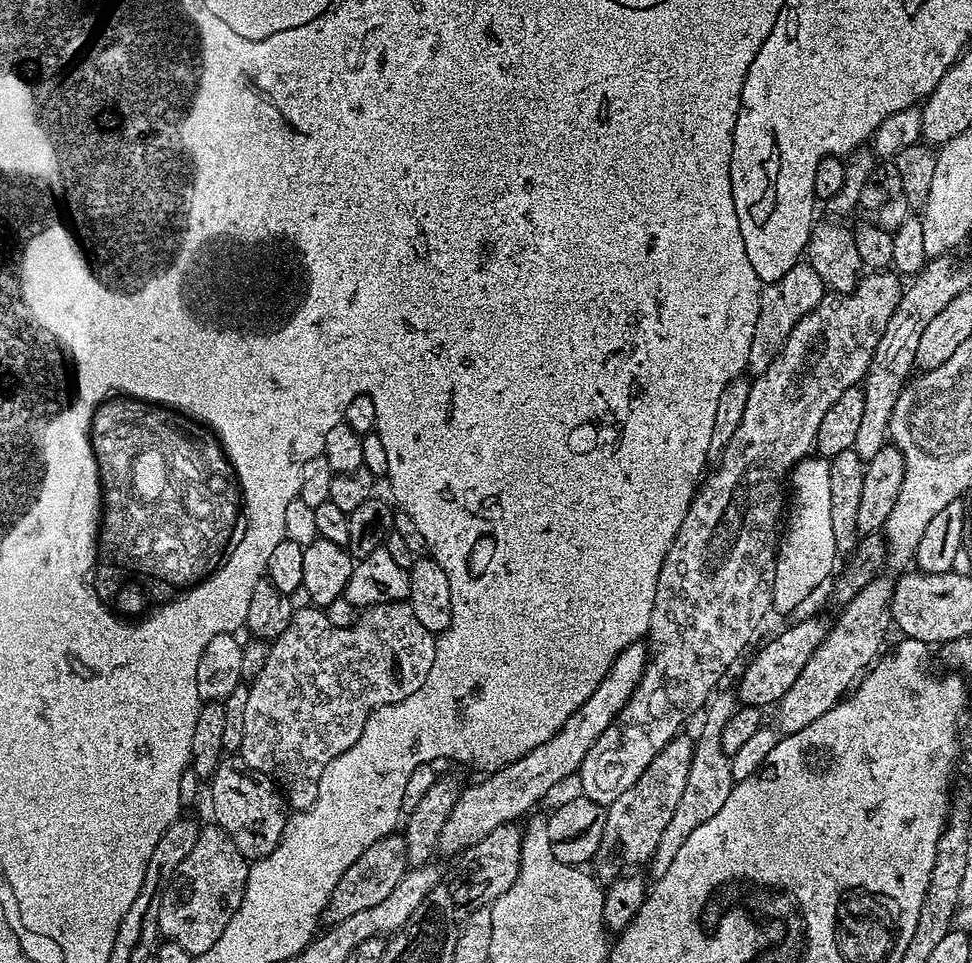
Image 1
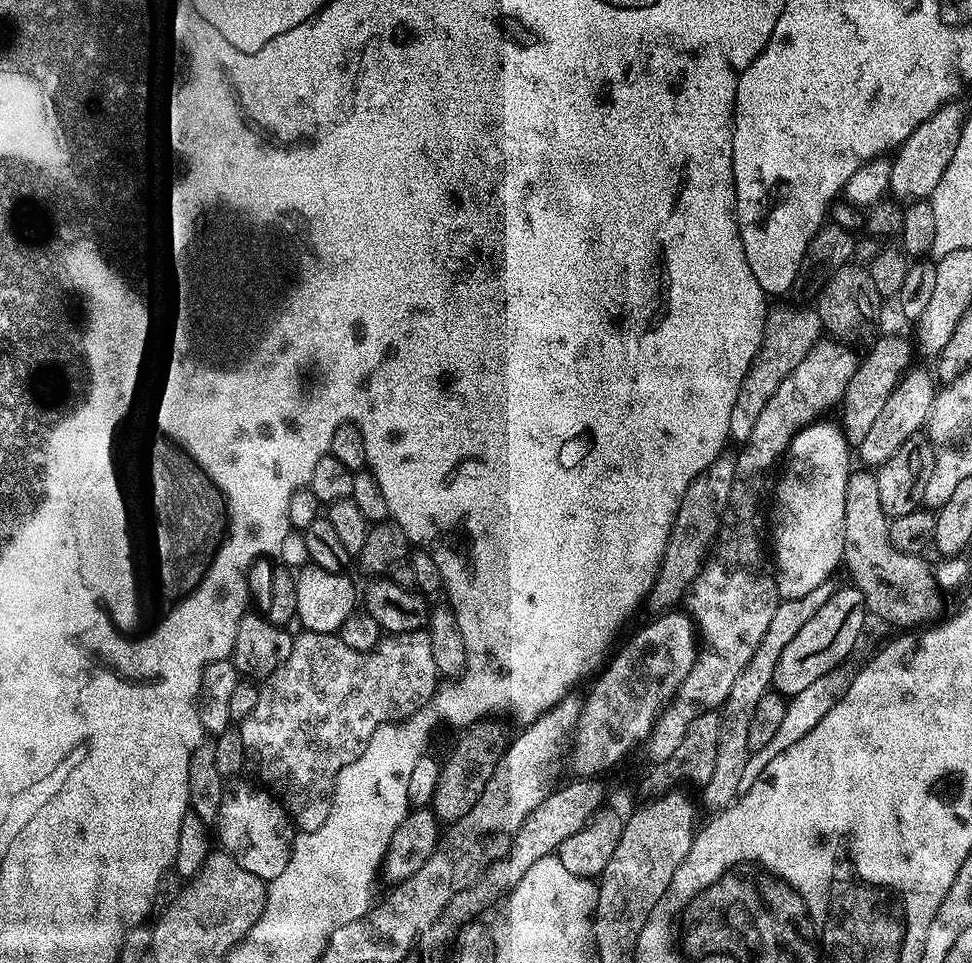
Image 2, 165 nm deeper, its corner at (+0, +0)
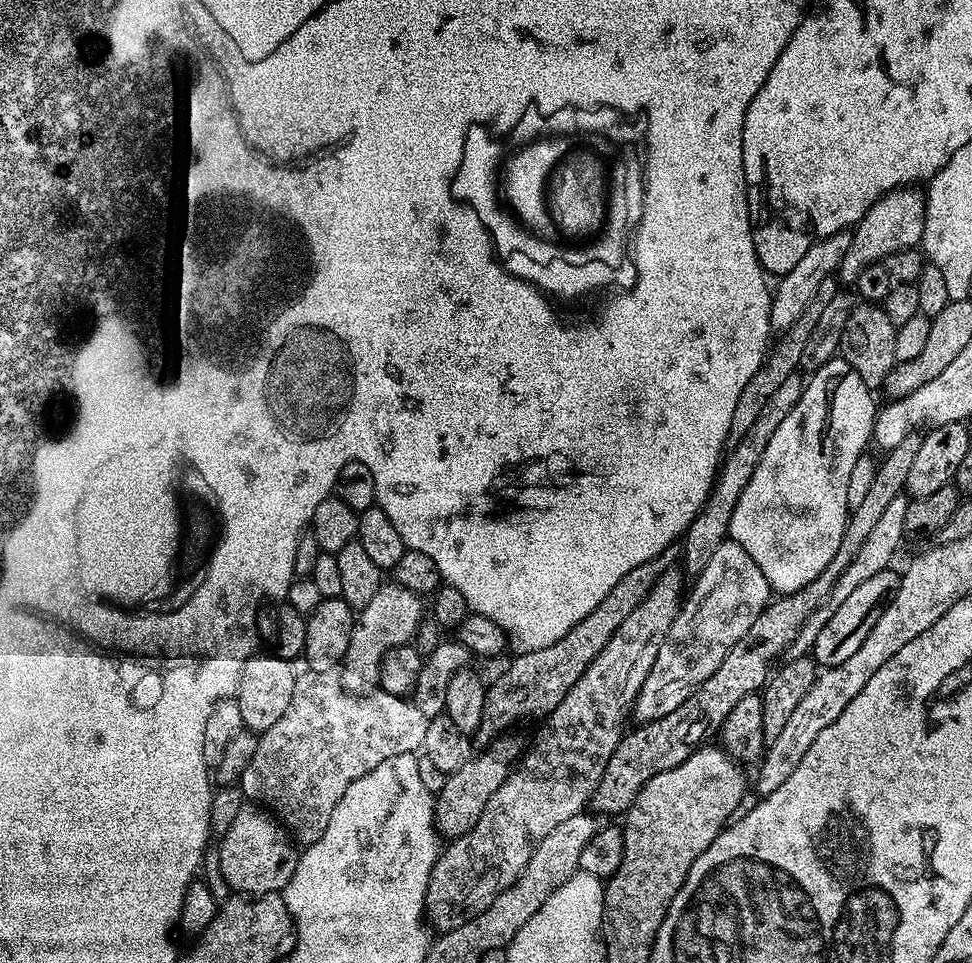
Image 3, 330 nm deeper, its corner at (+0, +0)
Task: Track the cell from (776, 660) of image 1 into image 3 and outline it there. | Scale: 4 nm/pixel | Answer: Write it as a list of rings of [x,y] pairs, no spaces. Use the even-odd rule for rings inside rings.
[[[891,567],[884,568],[878,574],[874,574],[874,578],[862,582],[862,586],[856,587],[846,597],[846,602],[842,602],[842,606],[838,606],[838,610],[828,619],[826,626],[822,626],[818,638],[812,643],[810,653],[817,665],[824,668],[838,666],[838,662],[846,662],[846,658],[852,657],[858,651],[858,646],[862,646],[862,642],[866,642],[866,636],[870,634],[870,630],[874,630],[882,610],[894,598],[894,594],[900,586],[901,573],[892,571]]]

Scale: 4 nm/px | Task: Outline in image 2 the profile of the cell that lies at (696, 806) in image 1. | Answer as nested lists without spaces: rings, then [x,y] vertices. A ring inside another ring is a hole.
[[[832,580],[822,582],[820,586],[814,586],[814,590],[809,590],[802,594],[802,598],[790,598],[780,600],[774,610],[774,618],[770,618],[770,626],[766,626],[766,634],[762,634],[762,642],[754,650],[754,658],[746,662],[742,674],[738,674],[734,686],[730,686],[728,701],[722,709],[722,730],[718,734],[718,762],[714,762],[714,774],[710,774],[708,783],[703,785],[702,792],[712,810],[719,810],[728,807],[738,796],[738,782],[745,771],[746,762],[749,758],[748,739],[750,738],[750,718],[754,710],[758,707],[758,701],[762,699],[762,694],[770,690],[772,679],[774,678],[774,666],[778,666],[778,658],[782,658],[782,650],[786,650],[786,645],[826,606],[826,602],[836,593],[837,585]]]

